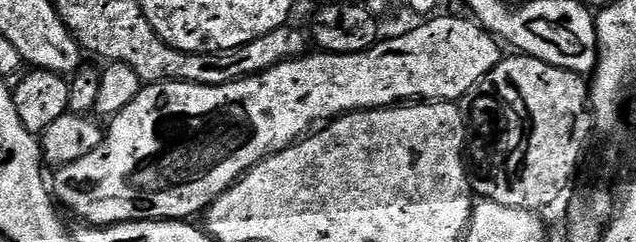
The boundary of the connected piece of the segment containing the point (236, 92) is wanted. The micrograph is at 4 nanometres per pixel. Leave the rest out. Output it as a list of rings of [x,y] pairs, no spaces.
[[[434,16],[423,21],[426,22],[423,26],[418,26],[415,30],[408,31],[407,34],[398,34],[395,38],[383,37],[375,46],[364,52],[356,52],[355,54],[310,52],[301,58],[294,58],[290,62],[276,64],[272,68],[268,68],[263,74],[253,78],[241,78],[228,84],[205,86],[204,84],[188,84],[187,82],[152,82],[143,85],[142,91],[136,96],[136,100],[132,100],[132,104],[128,104],[128,108],[124,108],[119,114],[115,114],[109,119],[110,127],[108,125],[105,127],[100,148],[92,148],[92,152],[88,152],[83,158],[67,166],[57,167],[53,171],[52,193],[63,207],[66,205],[76,217],[83,218],[81,220],[83,223],[92,226],[111,226],[121,222],[190,220],[193,219],[193,214],[201,215],[207,206],[216,201],[228,187],[234,185],[254,165],[264,158],[270,158],[273,154],[279,154],[280,151],[288,149],[303,136],[309,135],[319,123],[329,123],[341,115],[353,114],[356,110],[380,110],[395,104],[406,104],[411,100],[457,103],[458,98],[465,99],[470,91],[477,86],[478,81],[488,72],[492,72],[492,68],[496,68],[496,64],[502,61],[504,57],[504,50],[499,39],[482,29],[477,22],[469,17],[466,17],[467,19],[438,17]]]

